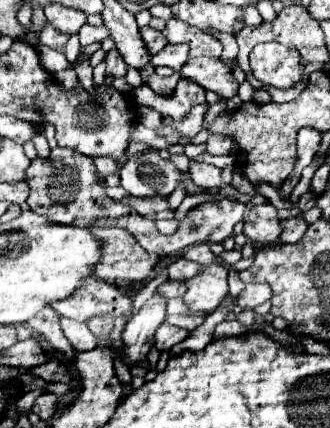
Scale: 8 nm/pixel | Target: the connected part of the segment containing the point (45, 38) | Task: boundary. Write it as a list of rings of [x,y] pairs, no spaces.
[[[46,24],[46,26],[40,30],[40,44],[46,44],[46,46],[50,46],[50,48],[54,48],[54,50],[60,50],[60,52],[62,52],[64,44],[68,42],[68,38],[70,38],[70,34],[58,32],[52,24]]]

